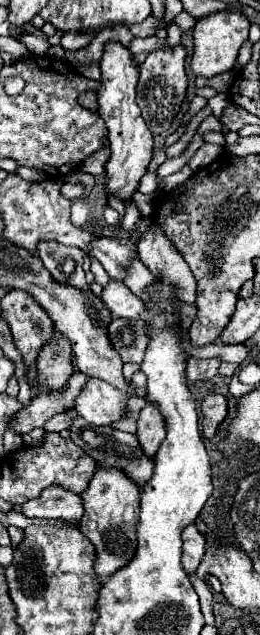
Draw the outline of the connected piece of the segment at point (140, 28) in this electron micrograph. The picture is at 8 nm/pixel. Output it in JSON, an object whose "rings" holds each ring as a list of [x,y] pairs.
{"rings":[[[148,16],[144,22],[140,22],[140,24],[134,24],[134,26],[130,26],[130,32],[134,34],[134,36],[142,36],[142,38],[146,38],[146,36],[152,36],[152,32],[156,30],[156,20],[152,18],[152,16]]]}

